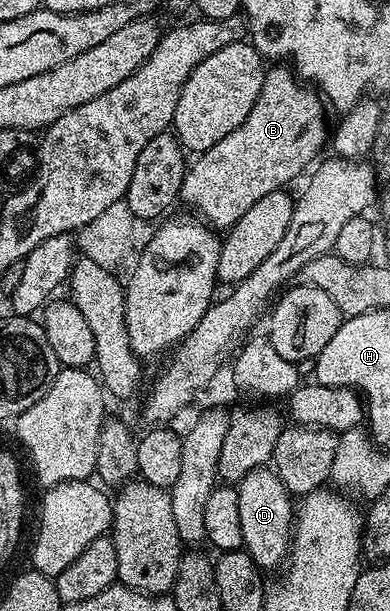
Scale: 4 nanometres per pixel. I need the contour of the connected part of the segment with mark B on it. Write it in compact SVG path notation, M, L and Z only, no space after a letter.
M270 67L263 78L263 90L259 90L259 98L255 98L243 126L231 130L223 142L200 153L194 159L197 161L186 167L180 203L194 208L189 210L214 229L228 230L259 198L289 186L322 155L321 147L327 144L325 108L326 101L288 67Z

